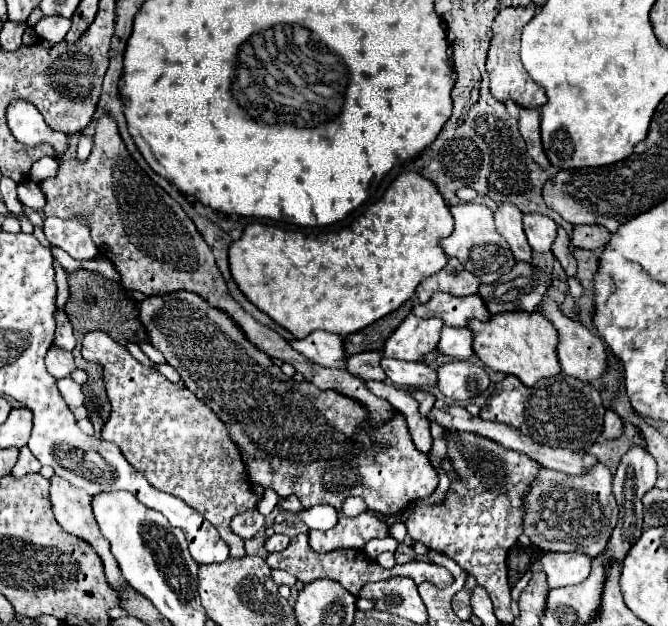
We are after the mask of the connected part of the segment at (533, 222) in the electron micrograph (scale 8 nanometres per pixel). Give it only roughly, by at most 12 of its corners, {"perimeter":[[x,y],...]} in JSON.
{"perimeter":[[523,214],[535,252],[549,252],[557,224],[543,214]]}

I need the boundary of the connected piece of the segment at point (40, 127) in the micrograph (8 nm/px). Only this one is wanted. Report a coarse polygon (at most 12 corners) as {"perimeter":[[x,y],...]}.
{"perimeter":[[7,106],[7,126],[27,146],[51,144],[61,158],[67,136],[51,130],[35,106]]}

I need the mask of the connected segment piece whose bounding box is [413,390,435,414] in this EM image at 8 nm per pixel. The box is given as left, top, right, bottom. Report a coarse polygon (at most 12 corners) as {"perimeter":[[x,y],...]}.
{"perimeter":[[413,392],[413,396],[421,402],[421,412],[427,414],[435,396],[429,392]]}

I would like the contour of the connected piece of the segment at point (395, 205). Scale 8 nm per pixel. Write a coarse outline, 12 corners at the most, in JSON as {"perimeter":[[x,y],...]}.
{"perimeter":[[403,172],[339,232],[259,222],[229,246],[297,340],[347,336],[447,264],[453,216]]}

